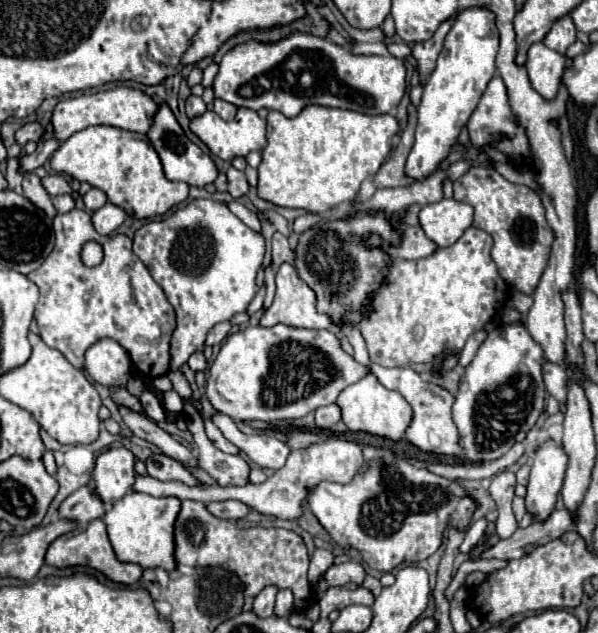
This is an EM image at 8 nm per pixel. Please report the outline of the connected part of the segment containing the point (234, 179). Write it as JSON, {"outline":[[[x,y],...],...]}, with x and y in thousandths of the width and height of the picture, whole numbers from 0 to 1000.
{"outline":[[[385,262],[378,278],[381,278],[381,303],[388,306],[388,313],[401,313],[401,310],[408,310],[415,303],[411,275],[405,269],[395,269],[391,262]]]}

